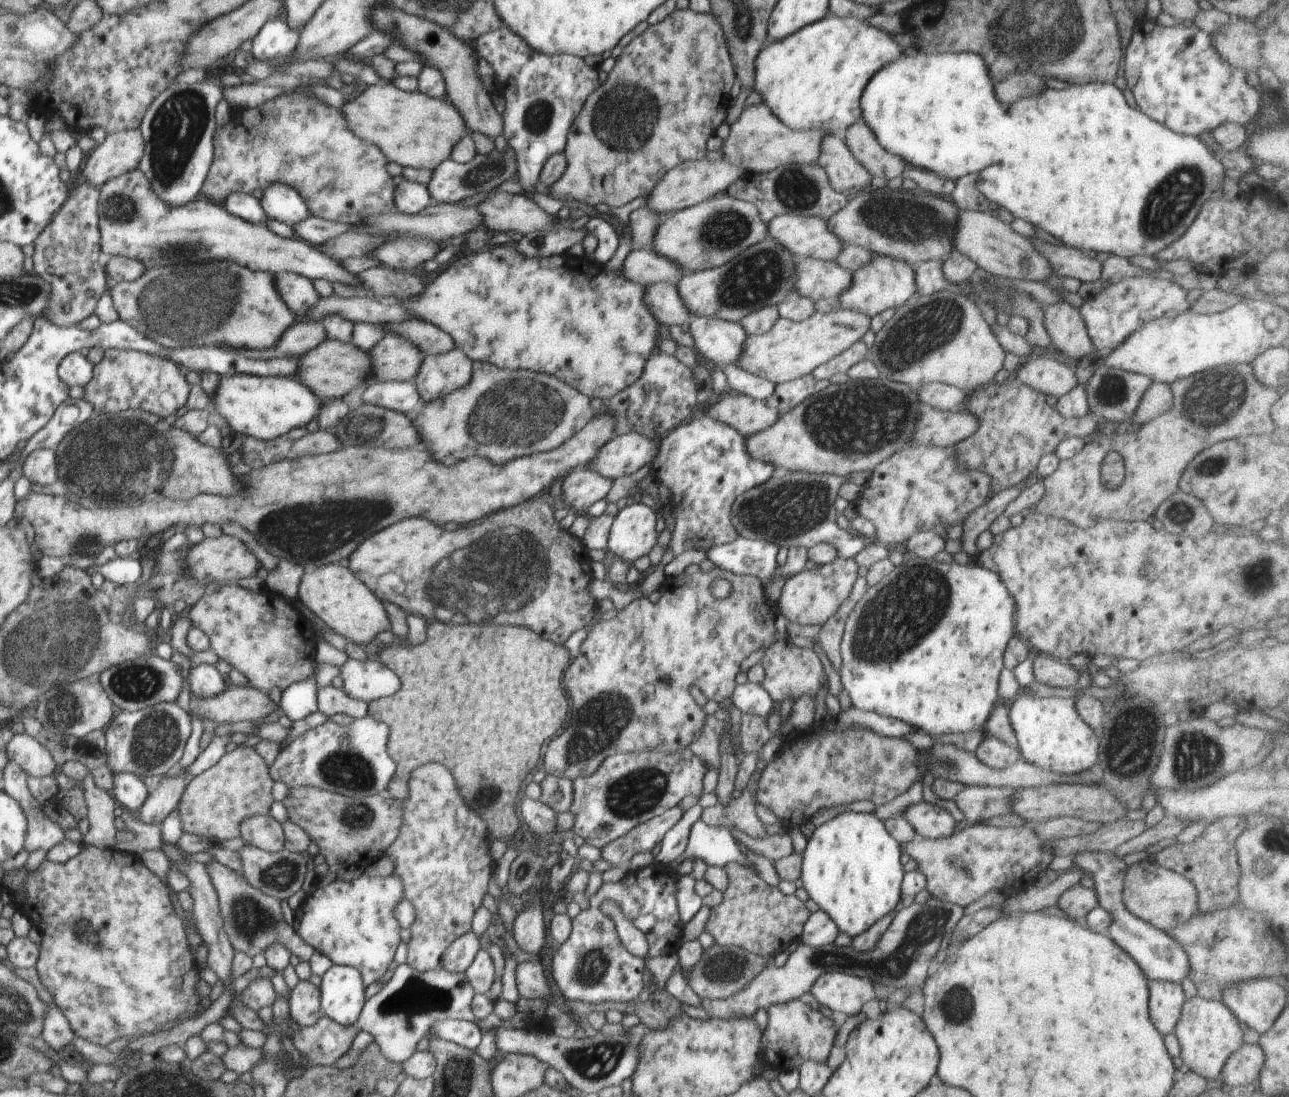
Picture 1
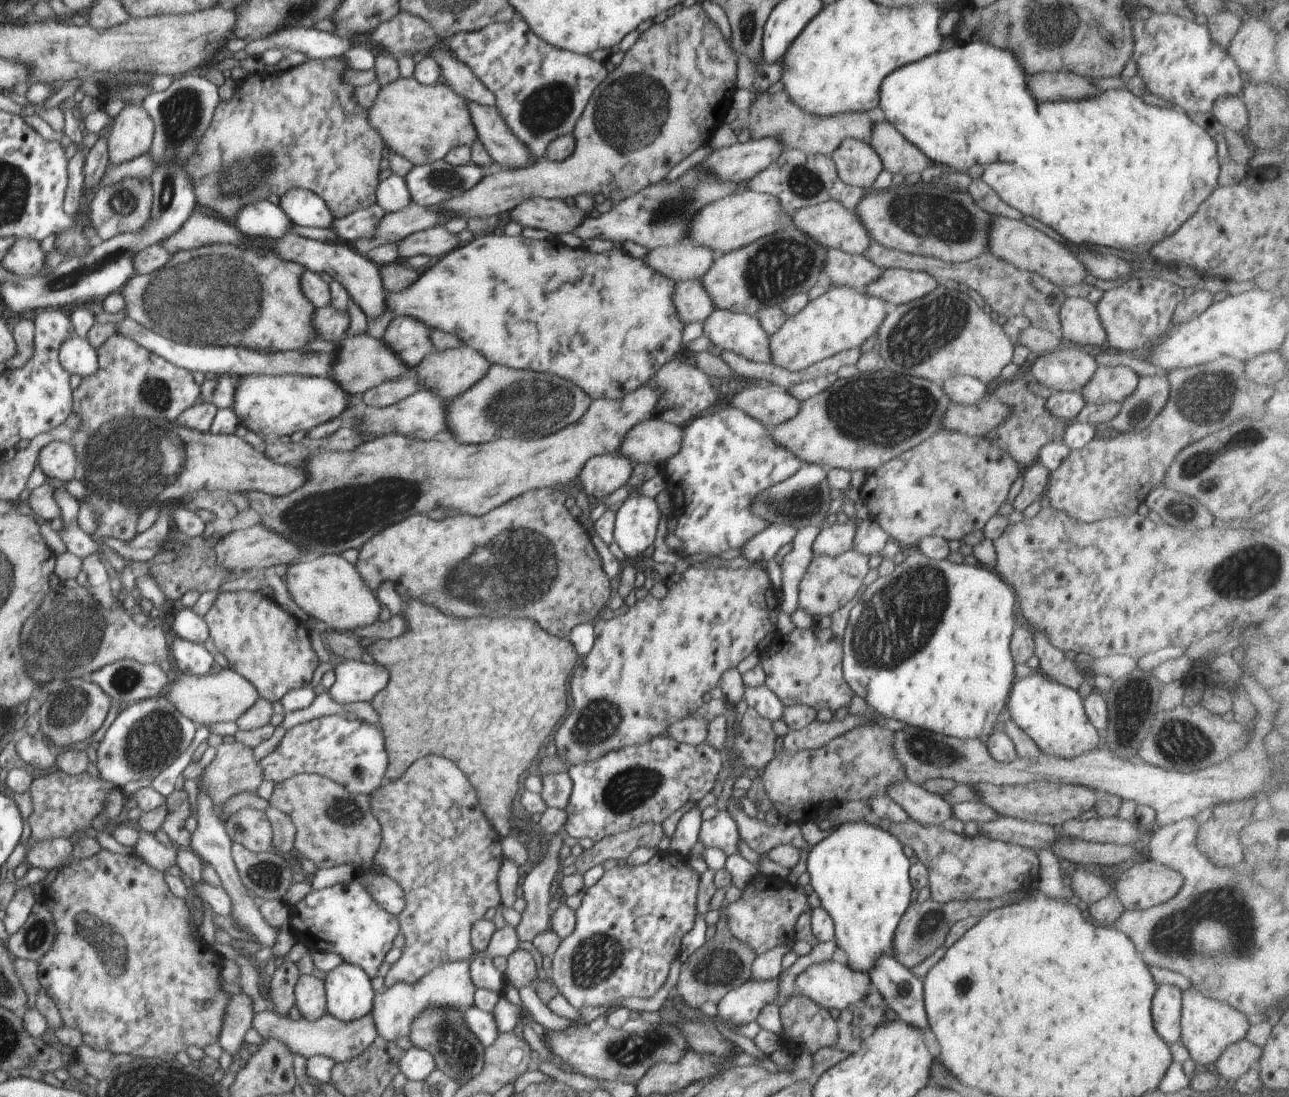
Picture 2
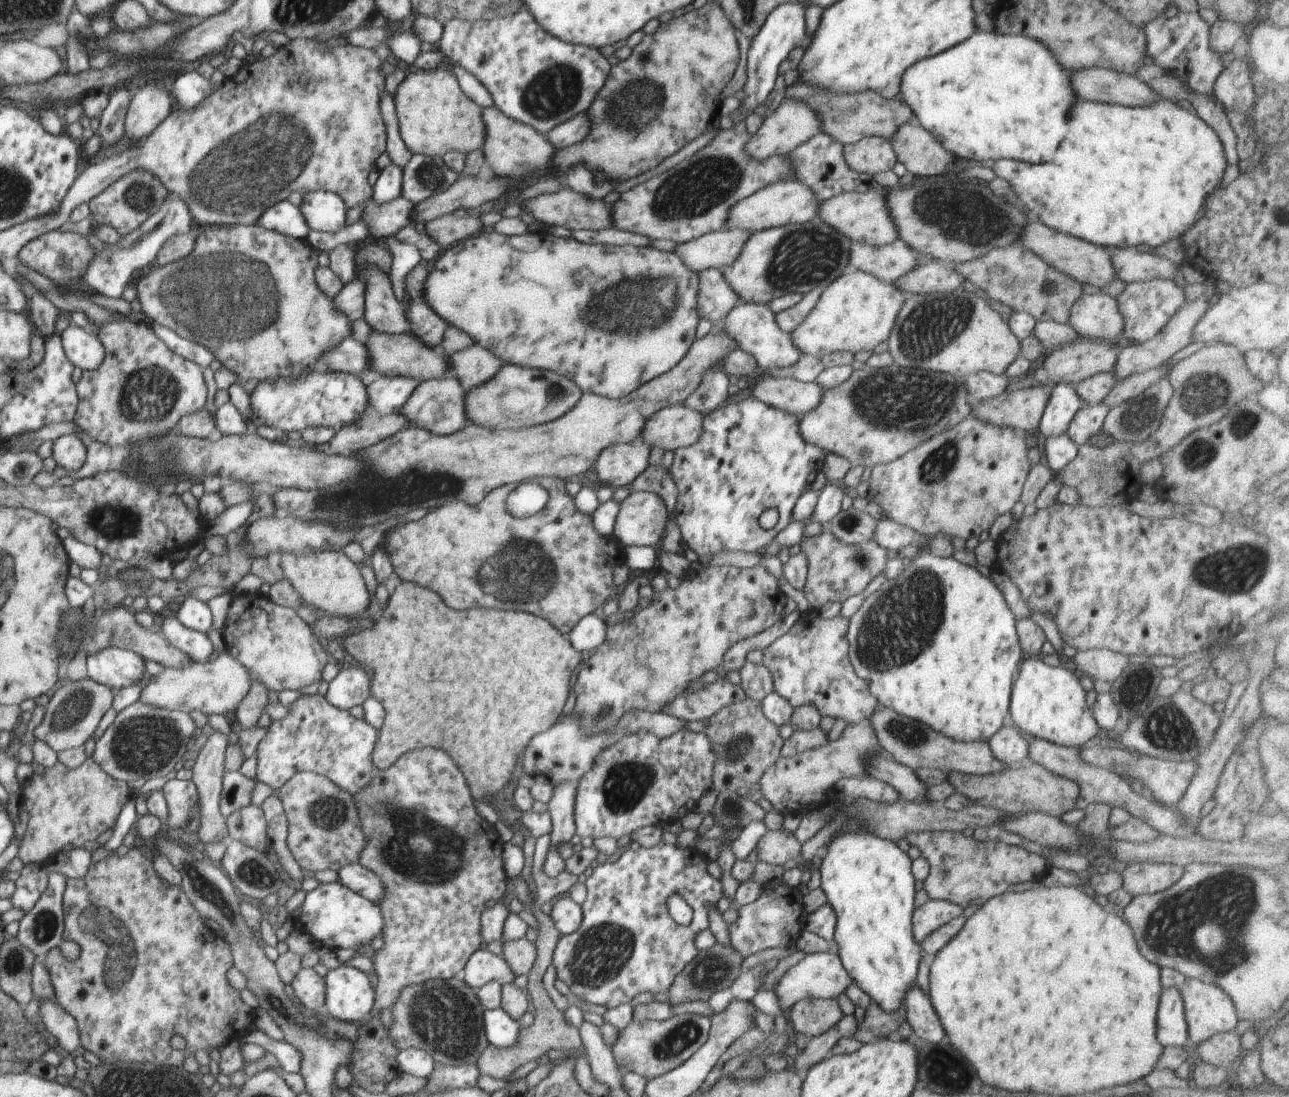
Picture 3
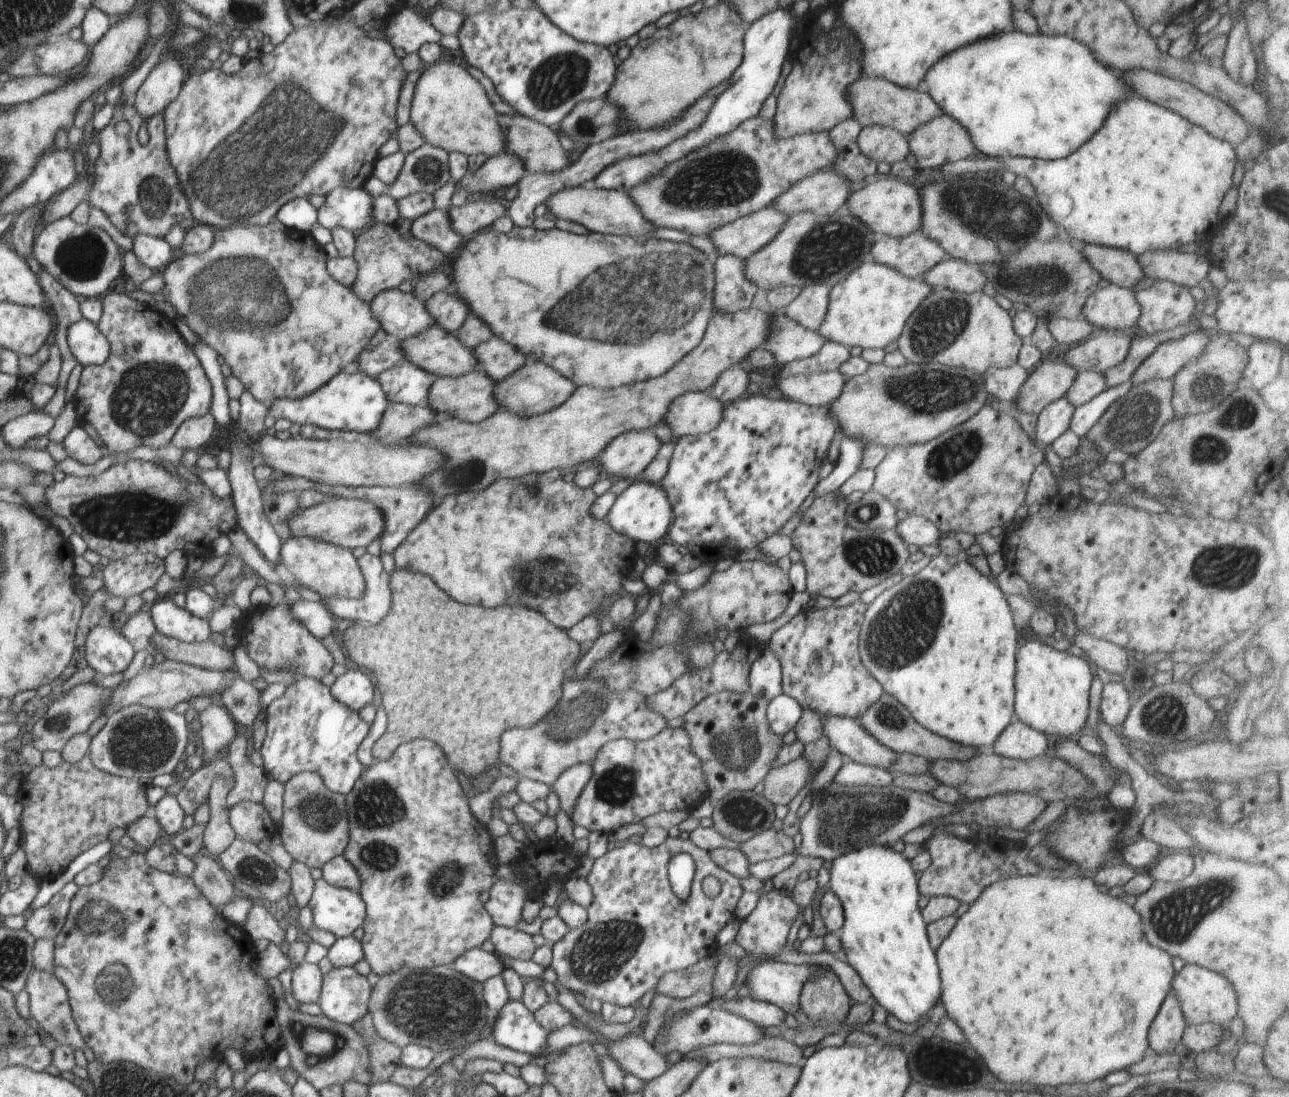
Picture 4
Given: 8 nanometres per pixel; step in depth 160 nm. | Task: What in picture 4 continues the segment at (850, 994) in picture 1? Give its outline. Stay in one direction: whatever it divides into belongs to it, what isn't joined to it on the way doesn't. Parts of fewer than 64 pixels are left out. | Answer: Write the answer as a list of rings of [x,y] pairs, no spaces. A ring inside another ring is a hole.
[[[760,962],[746,977],[754,1000],[766,1001],[782,1008],[786,1014],[796,1015],[804,986],[821,970],[820,965]]]

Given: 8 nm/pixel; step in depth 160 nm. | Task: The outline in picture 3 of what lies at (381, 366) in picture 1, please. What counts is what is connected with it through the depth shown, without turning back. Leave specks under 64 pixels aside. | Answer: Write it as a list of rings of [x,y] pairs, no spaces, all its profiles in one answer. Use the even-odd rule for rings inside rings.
[[[410,301],[407,305],[406,316],[410,320],[410,333],[418,336],[426,346],[435,348],[442,344],[444,332],[450,326],[430,304],[423,301]]]

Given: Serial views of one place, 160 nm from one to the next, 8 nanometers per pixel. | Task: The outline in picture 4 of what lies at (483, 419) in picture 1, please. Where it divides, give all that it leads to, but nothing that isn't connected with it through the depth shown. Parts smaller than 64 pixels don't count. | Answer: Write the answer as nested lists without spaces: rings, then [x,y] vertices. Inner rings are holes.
[[[526,360],[510,376],[499,380],[493,388],[493,396],[502,411],[509,411],[519,417],[533,417],[558,408],[558,404],[570,398],[570,390],[576,386],[570,384],[570,378],[559,373],[556,369],[540,361]]]

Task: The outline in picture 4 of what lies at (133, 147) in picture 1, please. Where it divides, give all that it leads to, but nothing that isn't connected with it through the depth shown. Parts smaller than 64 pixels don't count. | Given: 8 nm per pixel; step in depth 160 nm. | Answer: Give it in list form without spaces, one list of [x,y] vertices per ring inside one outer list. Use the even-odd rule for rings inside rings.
[[[172,56],[162,60],[150,71],[137,90],[133,107],[143,119],[150,119],[163,110],[179,95],[184,80],[184,68]]]

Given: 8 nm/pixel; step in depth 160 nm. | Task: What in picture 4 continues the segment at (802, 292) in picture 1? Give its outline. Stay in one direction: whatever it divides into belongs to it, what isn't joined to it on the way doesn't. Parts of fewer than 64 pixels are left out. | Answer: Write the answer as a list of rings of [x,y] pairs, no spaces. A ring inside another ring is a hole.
[[[920,230],[908,236],[898,238],[876,235],[870,252],[875,263],[892,267],[898,272],[901,272],[905,277],[910,277],[911,279],[921,278],[927,270],[930,270],[942,259],[947,258],[945,249],[936,241],[929,239]]]

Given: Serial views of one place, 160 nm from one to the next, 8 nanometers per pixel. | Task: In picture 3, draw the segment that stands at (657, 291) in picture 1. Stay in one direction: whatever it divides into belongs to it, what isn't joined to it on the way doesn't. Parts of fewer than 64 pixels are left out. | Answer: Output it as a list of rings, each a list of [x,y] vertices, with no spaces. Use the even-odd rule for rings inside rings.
[[[708,268],[698,273],[698,314],[700,319],[708,319],[715,326],[722,324],[730,310],[741,302],[738,292],[734,292],[726,276],[722,276],[722,269]]]

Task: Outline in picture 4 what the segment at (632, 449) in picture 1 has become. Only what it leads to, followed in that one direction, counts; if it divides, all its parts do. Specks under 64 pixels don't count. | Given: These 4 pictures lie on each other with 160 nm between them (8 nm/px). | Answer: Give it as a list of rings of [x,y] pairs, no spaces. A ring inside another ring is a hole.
[[[700,391],[687,392],[683,395],[677,396],[676,399],[670,403],[668,412],[665,414],[662,422],[670,427],[674,436],[698,436],[706,434],[713,429],[721,419],[721,412],[723,411],[724,404],[710,397],[706,392]]]

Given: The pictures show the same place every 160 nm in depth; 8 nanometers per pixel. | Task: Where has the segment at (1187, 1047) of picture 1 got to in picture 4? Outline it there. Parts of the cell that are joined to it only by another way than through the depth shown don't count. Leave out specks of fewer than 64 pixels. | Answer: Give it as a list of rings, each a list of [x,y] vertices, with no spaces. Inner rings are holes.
[[[1186,964],[1175,979],[1172,990],[1179,1000],[1188,1025],[1214,1023],[1226,1027],[1237,1016],[1237,994],[1233,984],[1226,977],[1204,967]]]

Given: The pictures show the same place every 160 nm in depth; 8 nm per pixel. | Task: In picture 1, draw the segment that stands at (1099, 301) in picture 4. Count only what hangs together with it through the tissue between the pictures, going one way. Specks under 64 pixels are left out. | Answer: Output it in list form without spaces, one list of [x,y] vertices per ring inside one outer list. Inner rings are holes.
[[[1058,301],[1044,305],[1043,323],[1050,336],[1052,346],[1068,358],[1081,358],[1093,349],[1091,338],[1079,308]]]

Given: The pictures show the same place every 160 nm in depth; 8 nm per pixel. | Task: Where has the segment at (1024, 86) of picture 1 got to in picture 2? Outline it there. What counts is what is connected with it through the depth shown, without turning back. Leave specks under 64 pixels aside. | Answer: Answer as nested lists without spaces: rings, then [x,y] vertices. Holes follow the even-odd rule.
[[[1049,71],[1044,73],[1036,73],[1034,76],[1030,76],[1030,92],[1034,92],[1035,100],[1038,102],[1048,102],[1048,101],[1065,101],[1065,100],[1078,100],[1084,97],[1089,97],[1093,95],[1096,91],[1100,91],[1096,89],[1091,83],[1091,78],[1086,78],[1083,76],[1076,75],[1075,73],[1069,72],[1054,72]]]

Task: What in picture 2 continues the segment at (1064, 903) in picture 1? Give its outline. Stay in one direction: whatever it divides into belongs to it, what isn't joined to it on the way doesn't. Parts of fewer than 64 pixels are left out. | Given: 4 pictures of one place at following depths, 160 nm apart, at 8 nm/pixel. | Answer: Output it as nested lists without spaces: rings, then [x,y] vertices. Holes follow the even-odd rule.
[[[1078,867],[1077,871],[1071,877],[1071,888],[1073,894],[1078,896],[1082,902],[1091,905],[1098,899],[1104,898],[1112,892],[1111,880],[1092,873],[1091,868]]]

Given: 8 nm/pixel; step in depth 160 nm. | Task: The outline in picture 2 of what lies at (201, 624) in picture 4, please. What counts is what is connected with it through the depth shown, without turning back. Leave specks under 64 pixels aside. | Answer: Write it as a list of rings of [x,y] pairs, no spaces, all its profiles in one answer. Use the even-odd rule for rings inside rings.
[[[176,636],[171,652],[174,654],[174,660],[178,668],[184,675],[193,677],[204,677],[214,666],[214,657],[204,645],[199,645]]]

